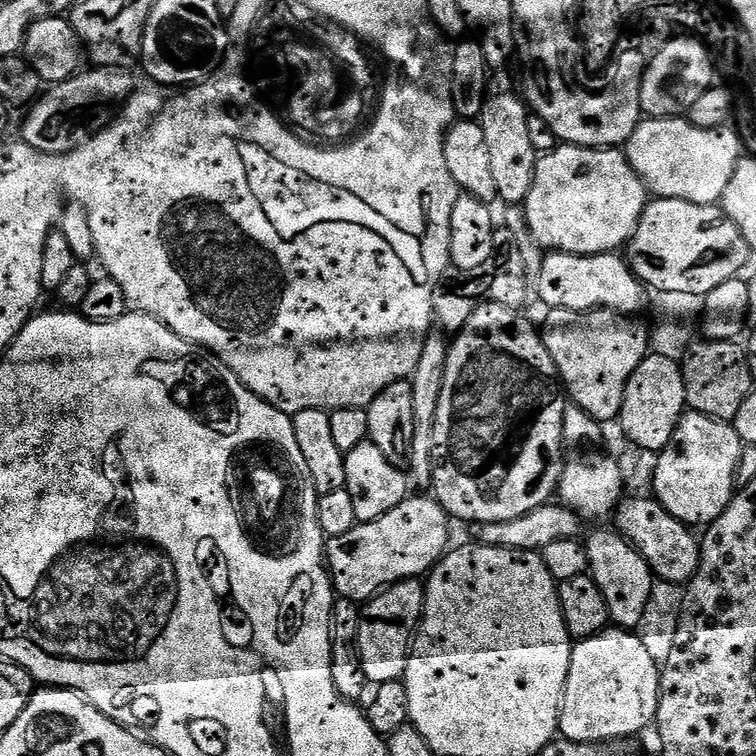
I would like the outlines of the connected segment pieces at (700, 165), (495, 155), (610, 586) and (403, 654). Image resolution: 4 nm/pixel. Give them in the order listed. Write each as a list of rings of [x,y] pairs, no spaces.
[[[687,118],[641,119],[631,129],[626,145],[630,166],[642,178],[649,193],[661,200],[685,200],[691,204],[719,205],[742,159],[742,136],[732,126],[699,128]]]
[[[496,74],[491,77],[488,100],[484,103],[484,109],[482,110],[478,123],[482,126],[482,134],[486,134],[486,147],[490,149],[490,167],[494,174],[494,186],[496,187],[497,197],[501,201],[504,199],[508,204],[520,206],[523,205],[524,199],[530,194],[530,186],[536,173],[538,153],[534,150],[533,144],[530,143],[529,105],[521,93],[519,96],[512,89],[511,78],[500,75],[504,74]]]
[[[608,528],[594,533],[586,540],[590,575],[606,598],[611,623],[624,630],[636,630],[650,600],[654,573],[644,557],[619,532]]]
[[[419,579],[402,580],[377,592],[363,605],[358,651],[364,674],[373,685],[403,677],[414,633],[419,629],[424,614],[425,591],[425,585]]]

